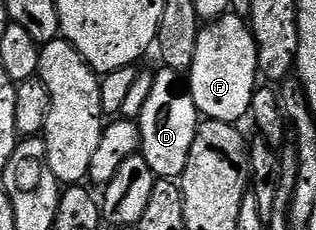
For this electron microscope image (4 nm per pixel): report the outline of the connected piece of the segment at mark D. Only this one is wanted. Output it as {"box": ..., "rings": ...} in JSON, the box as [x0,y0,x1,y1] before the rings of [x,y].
{"box":[139,69,199,180],"rings":[[[161,69],[153,75],[151,97],[147,97],[147,105],[143,105],[139,120],[142,143],[139,154],[151,165],[153,174],[158,179],[180,180],[187,169],[187,157],[191,157],[191,145],[195,141],[195,133],[199,122],[199,114],[182,76],[176,71]]]}

